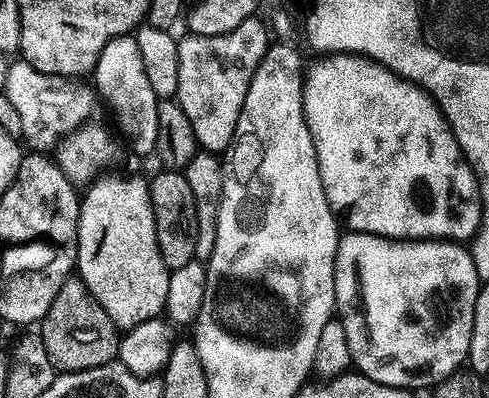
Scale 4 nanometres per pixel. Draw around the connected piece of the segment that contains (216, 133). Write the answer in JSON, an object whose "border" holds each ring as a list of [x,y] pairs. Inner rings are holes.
{"border":[[[257,16],[244,19],[244,23],[236,27],[236,31],[228,31],[224,35],[205,37],[190,33],[186,38],[183,36],[179,40],[180,83],[176,100],[184,115],[188,115],[188,123],[192,123],[192,131],[198,140],[199,150],[222,155],[234,143],[236,123],[240,119],[240,107],[244,107],[244,95],[248,95],[252,75],[256,75],[256,67],[262,62],[267,49],[272,44],[267,22],[258,20]]]}

